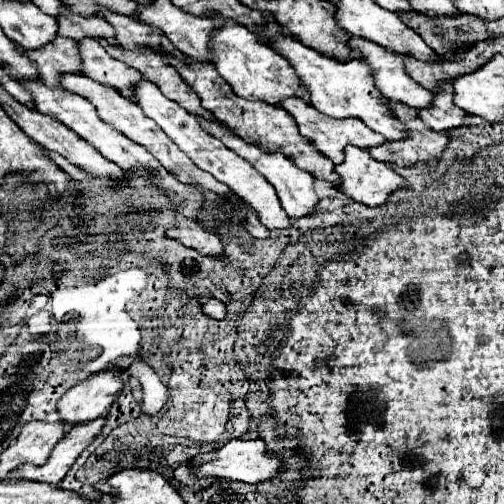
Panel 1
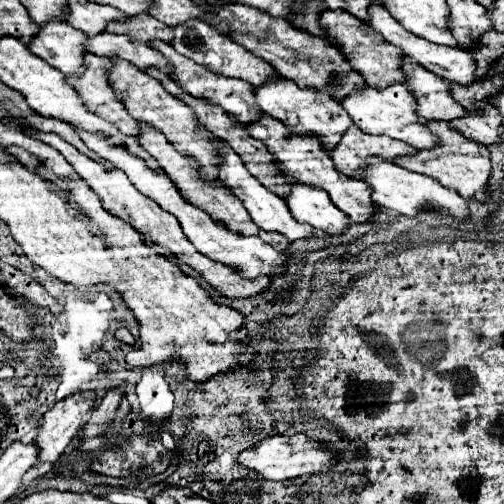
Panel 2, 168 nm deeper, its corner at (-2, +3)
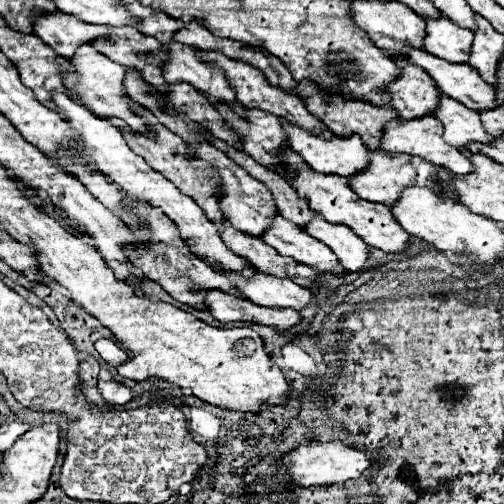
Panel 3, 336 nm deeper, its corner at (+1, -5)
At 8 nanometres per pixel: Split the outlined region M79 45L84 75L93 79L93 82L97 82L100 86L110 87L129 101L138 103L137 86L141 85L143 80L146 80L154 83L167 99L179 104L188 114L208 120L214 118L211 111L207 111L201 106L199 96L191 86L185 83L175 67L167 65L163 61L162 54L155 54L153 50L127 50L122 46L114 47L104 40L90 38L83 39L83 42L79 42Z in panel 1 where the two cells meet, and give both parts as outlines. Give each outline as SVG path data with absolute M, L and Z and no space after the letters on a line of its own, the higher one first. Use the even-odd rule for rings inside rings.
M86 38L79 42L83 73L100 86L110 87L124 98L138 103L137 86L144 80L142 73L109 55L100 40Z
M100 40L100 44L111 57L140 71L144 80L154 83L167 99L179 104L188 114L208 120L214 118L211 111L201 106L199 96L185 83L175 67L163 61L162 54L155 54L153 50L127 50L122 46L114 47L104 40Z

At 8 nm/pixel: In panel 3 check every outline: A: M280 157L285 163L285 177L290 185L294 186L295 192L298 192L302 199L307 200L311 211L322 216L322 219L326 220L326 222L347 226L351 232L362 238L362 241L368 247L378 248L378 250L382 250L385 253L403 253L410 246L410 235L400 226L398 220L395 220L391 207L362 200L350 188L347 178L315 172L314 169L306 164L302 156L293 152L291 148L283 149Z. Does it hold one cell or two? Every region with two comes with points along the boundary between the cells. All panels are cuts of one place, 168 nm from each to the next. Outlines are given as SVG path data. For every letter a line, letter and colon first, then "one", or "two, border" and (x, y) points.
A: one

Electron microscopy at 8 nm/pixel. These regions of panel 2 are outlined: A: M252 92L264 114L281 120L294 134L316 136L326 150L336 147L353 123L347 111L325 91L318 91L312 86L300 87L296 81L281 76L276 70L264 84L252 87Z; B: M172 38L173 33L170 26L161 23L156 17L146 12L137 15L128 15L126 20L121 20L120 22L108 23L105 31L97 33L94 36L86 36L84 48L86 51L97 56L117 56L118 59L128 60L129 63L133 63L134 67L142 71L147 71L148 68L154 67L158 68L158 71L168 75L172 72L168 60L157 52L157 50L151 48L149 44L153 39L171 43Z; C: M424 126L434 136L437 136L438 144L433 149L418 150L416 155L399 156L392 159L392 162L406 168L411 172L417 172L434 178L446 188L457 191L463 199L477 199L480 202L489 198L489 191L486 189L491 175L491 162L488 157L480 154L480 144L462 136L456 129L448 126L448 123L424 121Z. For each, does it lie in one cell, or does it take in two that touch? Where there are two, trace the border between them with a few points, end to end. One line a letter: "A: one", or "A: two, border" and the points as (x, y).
A: one
B: two, border (106, 29), (116, 33), (127, 34), (139, 42), (146, 42), (148, 44)
C: one

